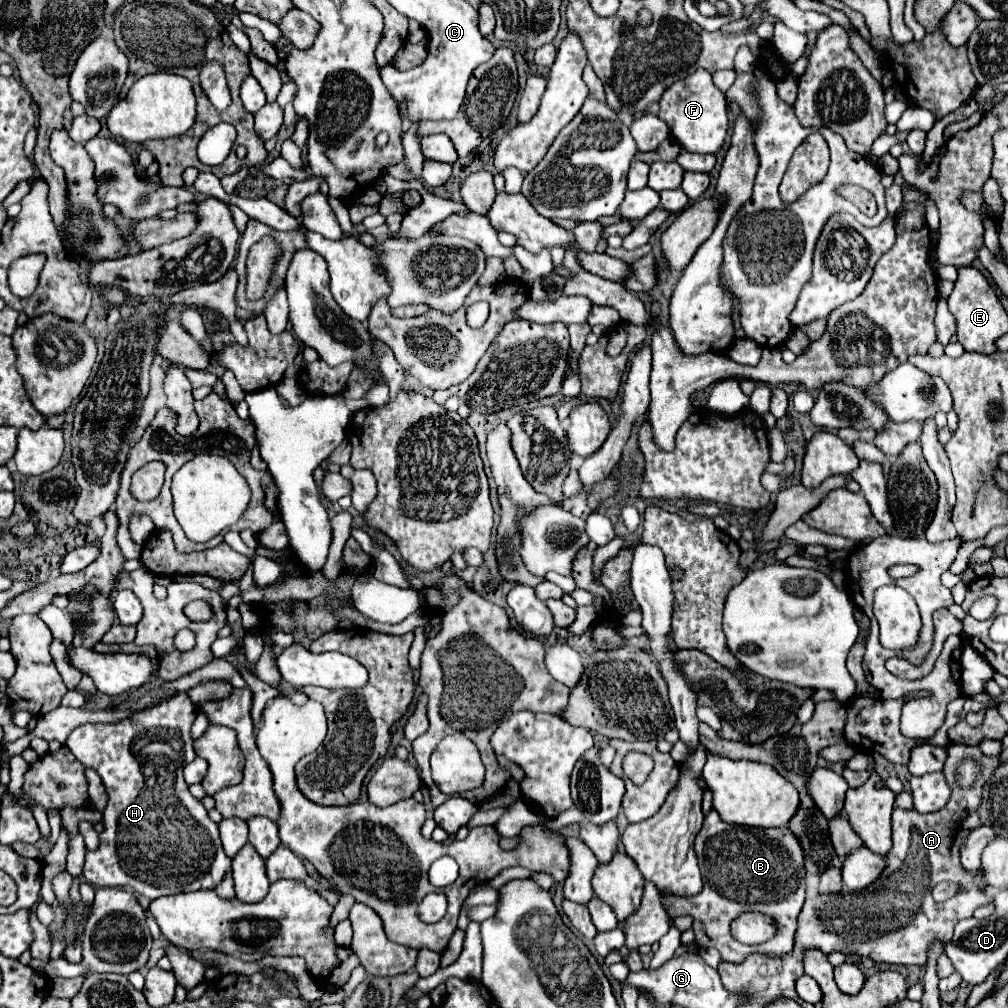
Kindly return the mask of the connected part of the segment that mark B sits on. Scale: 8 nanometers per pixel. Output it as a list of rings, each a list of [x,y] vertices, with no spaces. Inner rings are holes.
[[[712,808],[706,814],[704,826],[696,836],[694,850],[702,870],[704,888],[700,894],[690,898],[662,892],[662,906],[666,908],[668,916],[692,916],[696,946],[716,948],[722,954],[722,960],[726,962],[742,964],[742,960],[746,960],[748,954],[790,954],[794,950],[796,918],[802,910],[806,894],[804,852],[796,836],[788,828],[748,830],[736,824],[726,824]],[[740,912],[764,912],[772,916],[778,922],[776,938],[760,946],[746,946],[734,940],[730,934],[730,922]]]

